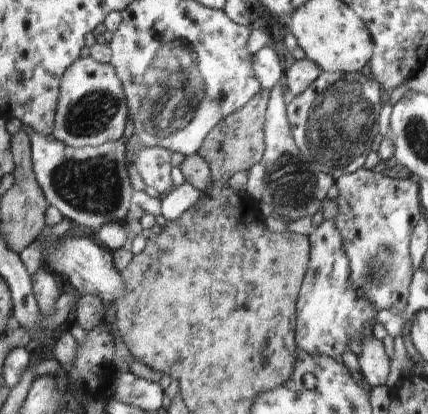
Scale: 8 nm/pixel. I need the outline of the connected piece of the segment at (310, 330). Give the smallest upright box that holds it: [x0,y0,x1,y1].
[295,220,378,362]

